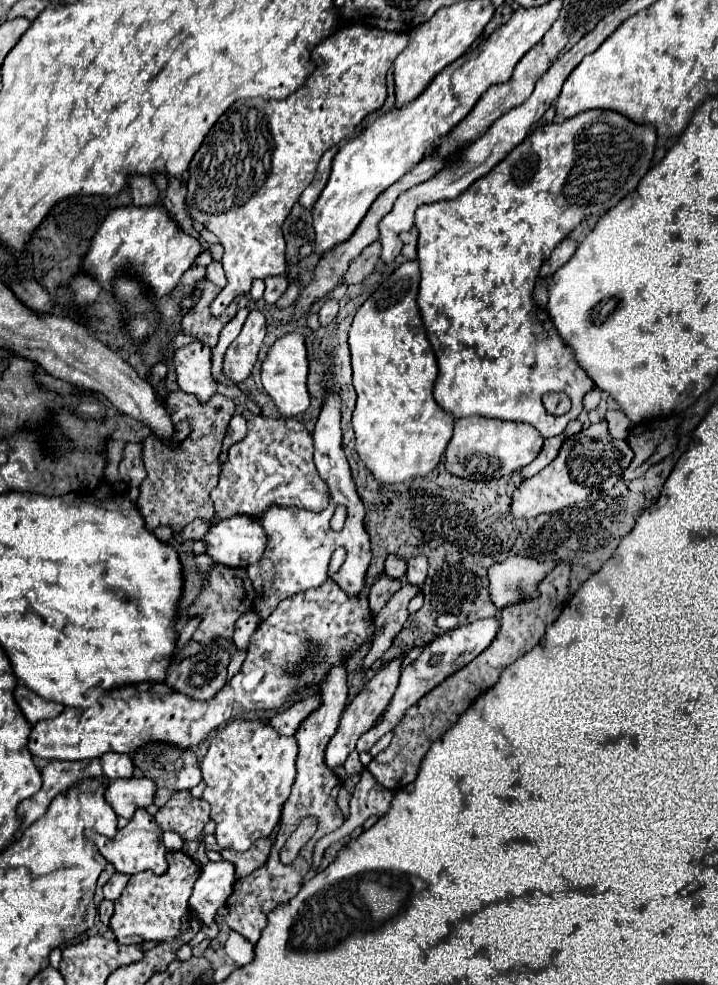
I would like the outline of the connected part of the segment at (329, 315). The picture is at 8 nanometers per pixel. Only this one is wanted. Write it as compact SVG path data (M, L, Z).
M327 299L327 301L323 303L321 311L319 311L319 321L321 321L321 325L329 325L329 323L335 319L337 311L339 311L339 301L337 301L337 299Z

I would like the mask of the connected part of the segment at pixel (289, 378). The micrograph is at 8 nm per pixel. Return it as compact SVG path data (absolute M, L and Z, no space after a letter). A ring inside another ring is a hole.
M297 331L287 333L271 345L265 361L261 363L261 383L281 415L285 415L285 417L299 415L309 407L307 351L305 351L305 337L301 333L297 333Z

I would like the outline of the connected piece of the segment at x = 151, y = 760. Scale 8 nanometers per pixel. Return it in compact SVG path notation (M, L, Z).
M151 741L151 743L145 743L143 747L135 749L131 759L133 759L135 769L143 777L149 777L155 781L155 785L157 785L155 805L159 805L159 807L171 797L171 793L183 791L183 789L193 789L201 781L199 763L191 749L179 749L179 747L175 747L171 743L163 743L163 741Z

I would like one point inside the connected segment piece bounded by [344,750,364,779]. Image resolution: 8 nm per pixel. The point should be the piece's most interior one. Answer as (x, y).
(352, 765)

